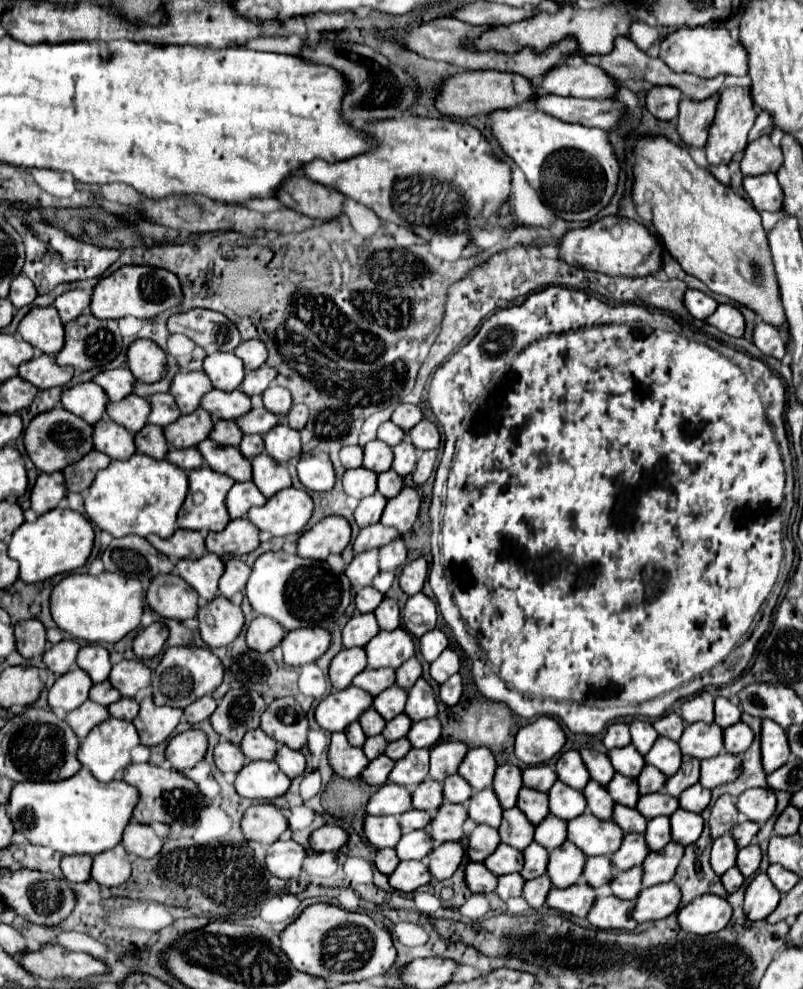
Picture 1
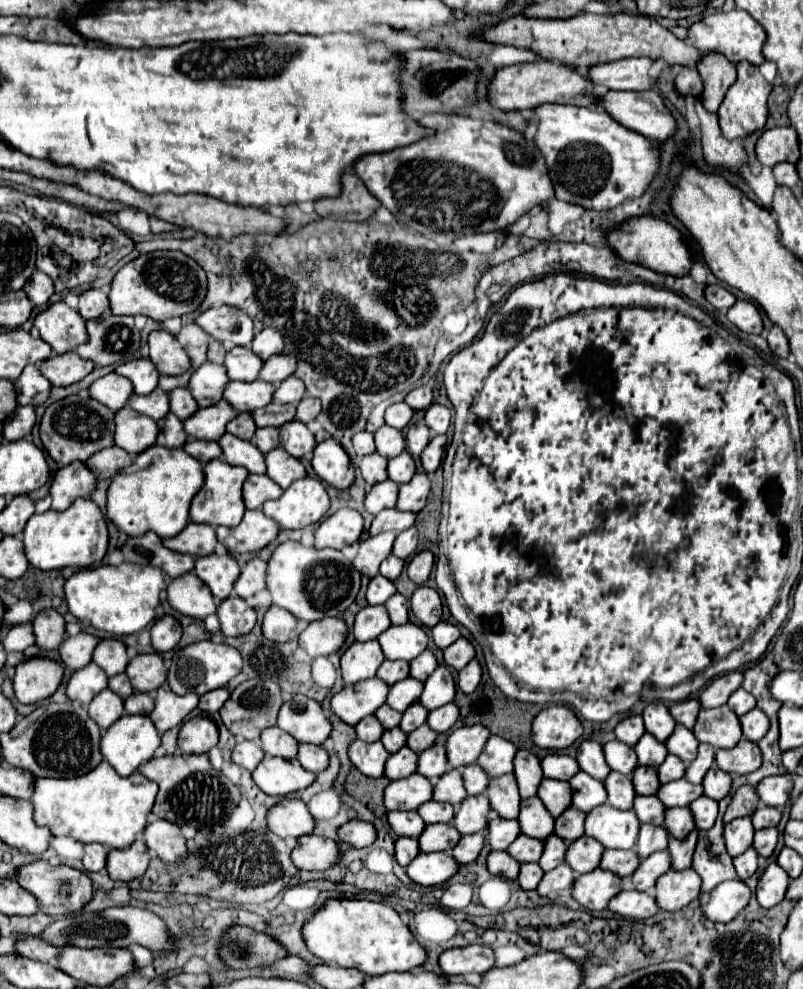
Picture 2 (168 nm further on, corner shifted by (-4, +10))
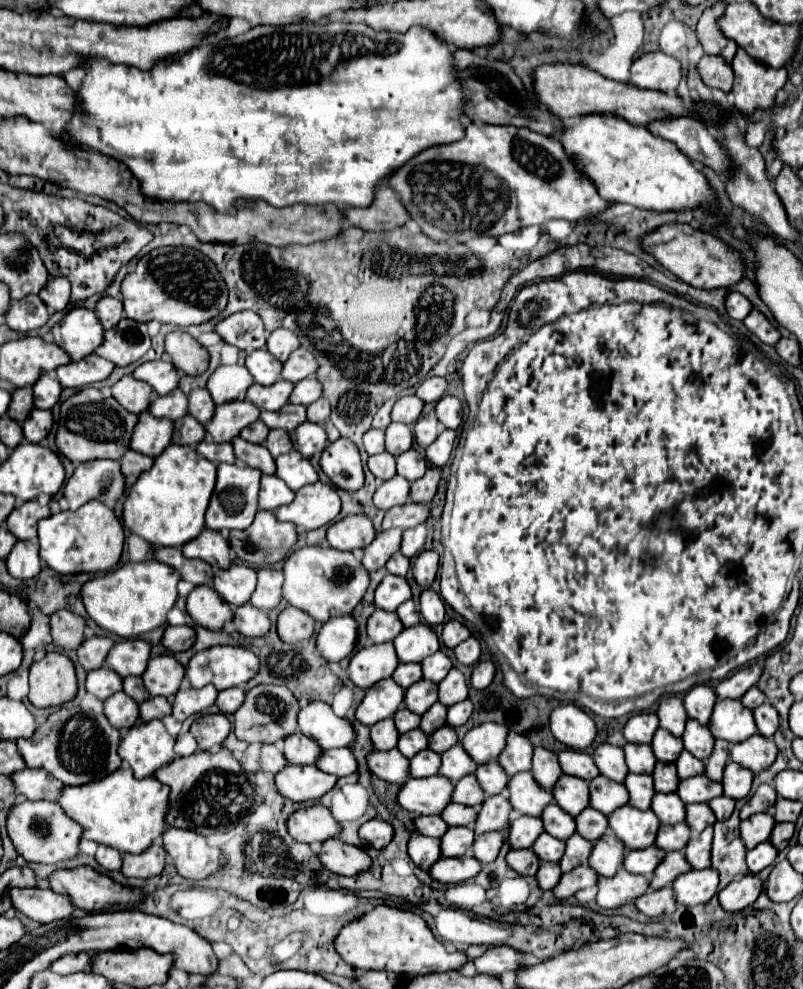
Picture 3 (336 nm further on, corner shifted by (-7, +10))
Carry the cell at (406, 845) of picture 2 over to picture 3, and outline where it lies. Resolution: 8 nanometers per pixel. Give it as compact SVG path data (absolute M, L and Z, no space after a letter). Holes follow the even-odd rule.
M412 834L408 842L408 856L418 868L428 870L440 858L440 840Z

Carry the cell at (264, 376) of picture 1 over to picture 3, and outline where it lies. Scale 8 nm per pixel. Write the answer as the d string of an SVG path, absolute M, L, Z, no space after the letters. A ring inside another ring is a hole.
M298 348L284 362L282 372L280 372L280 378L282 380L290 380L290 382L296 384L296 382L312 376L314 372L316 372L316 360L314 360L314 356L308 350L304 354L304 350Z

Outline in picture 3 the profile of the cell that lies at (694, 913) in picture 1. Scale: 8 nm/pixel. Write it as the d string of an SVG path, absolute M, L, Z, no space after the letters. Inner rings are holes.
M744 876L740 880L734 880L730 882L724 890L718 892L718 900L720 900L720 906L728 912L736 912L736 910L744 910L746 906L750 906L758 894L762 890L762 882L758 876Z

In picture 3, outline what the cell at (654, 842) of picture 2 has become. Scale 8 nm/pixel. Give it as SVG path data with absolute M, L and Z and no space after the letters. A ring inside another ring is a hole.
M684 822L674 826L660 826L656 836L656 846L664 852L684 850L684 846L688 844L688 838L690 838L690 828Z

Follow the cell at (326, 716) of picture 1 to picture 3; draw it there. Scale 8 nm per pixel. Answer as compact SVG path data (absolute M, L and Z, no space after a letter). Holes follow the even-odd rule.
M380 680L376 686L370 686L362 698L362 702L356 708L356 720L364 726L372 726L378 720L390 718L404 700L404 690L392 680Z

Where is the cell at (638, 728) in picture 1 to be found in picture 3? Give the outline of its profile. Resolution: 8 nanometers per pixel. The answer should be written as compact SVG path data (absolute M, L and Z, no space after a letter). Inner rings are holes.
M680 696L662 698L658 702L656 714L658 714L658 720L660 720L660 728L670 730L670 734L674 734L676 738L682 736L688 716L686 716L686 710L682 706L682 698Z

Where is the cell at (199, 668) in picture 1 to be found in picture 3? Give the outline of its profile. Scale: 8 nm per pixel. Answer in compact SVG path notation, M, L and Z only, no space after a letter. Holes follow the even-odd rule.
M212 646L196 652L186 664L186 680L192 688L214 684L216 690L244 686L258 672L258 658L242 646Z

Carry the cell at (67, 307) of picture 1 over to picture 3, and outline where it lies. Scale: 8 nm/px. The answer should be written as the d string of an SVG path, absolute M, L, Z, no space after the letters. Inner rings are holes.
M104 296L98 300L96 304L96 314L100 316L100 322L104 326L104 330L110 330L112 326L116 326L120 322L120 318L124 316L122 310L122 302L118 298L112 296Z

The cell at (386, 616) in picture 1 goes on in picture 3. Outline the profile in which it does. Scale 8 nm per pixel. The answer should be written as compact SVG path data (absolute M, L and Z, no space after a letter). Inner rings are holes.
M412 600L400 604L398 610L396 610L396 614L398 614L398 618L402 620L402 624L404 624L406 628L408 628L408 626L416 626L416 624L420 622L420 616L418 616L418 612L416 612L416 604L414 604Z

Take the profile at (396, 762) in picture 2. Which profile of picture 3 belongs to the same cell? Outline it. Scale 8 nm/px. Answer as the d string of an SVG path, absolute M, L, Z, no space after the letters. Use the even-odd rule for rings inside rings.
M420 750L420 754L414 754L408 766L408 772L412 778L426 778L438 774L440 768L440 754L432 750Z

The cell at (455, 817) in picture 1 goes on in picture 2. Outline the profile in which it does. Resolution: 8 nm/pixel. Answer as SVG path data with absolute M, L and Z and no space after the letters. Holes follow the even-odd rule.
M485 794L481 796L469 796L459 810L455 812L453 818L453 826L457 826L457 830L461 830L461 834L475 834L475 832L483 832L489 826L489 798Z

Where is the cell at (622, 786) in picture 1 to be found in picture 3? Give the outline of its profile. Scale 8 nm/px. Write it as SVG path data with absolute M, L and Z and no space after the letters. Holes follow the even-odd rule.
M658 762L656 770L652 772L654 778L654 790L656 792L674 792L680 778L676 774L676 766L674 764L666 764L666 762Z

